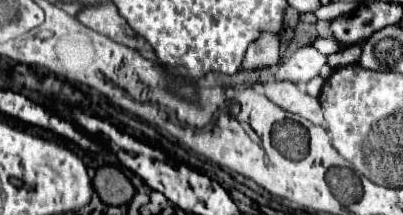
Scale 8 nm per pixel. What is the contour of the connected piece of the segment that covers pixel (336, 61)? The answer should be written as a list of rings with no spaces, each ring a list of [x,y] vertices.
[[[353,45],[341,52],[328,55],[328,62],[332,68],[338,68],[348,64],[356,63],[362,53],[362,47],[359,45]]]

